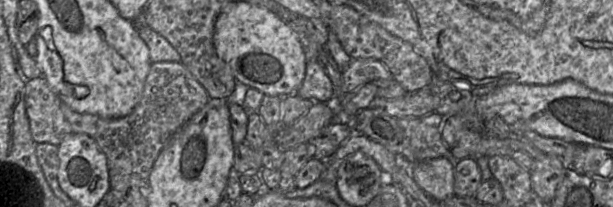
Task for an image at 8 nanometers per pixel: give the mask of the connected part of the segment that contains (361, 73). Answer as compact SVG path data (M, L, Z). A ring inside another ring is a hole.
M374 58L351 59L341 75L341 91L349 93L357 87L376 80L392 79L388 68Z

